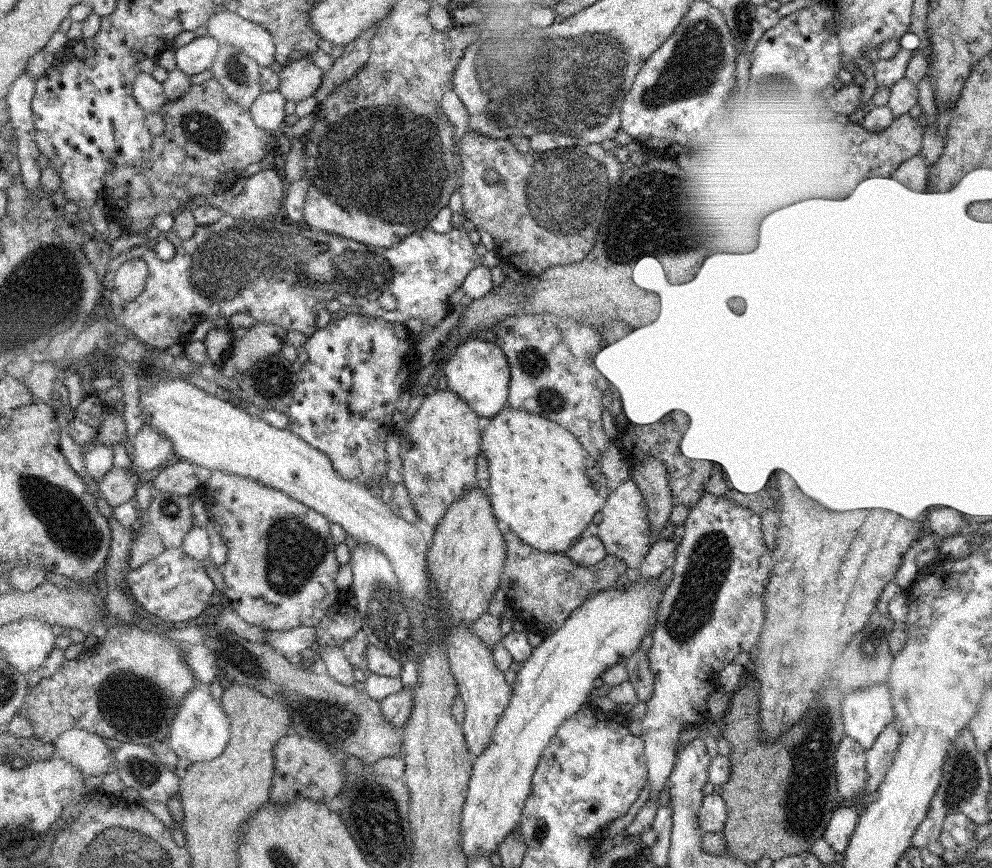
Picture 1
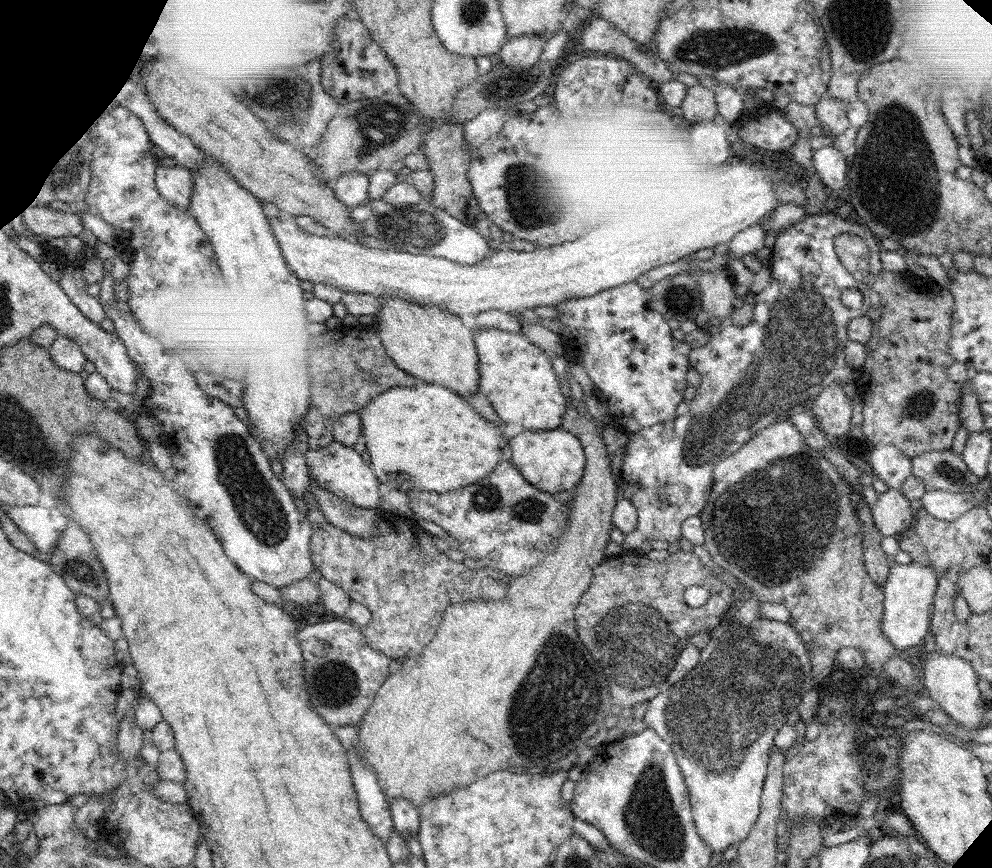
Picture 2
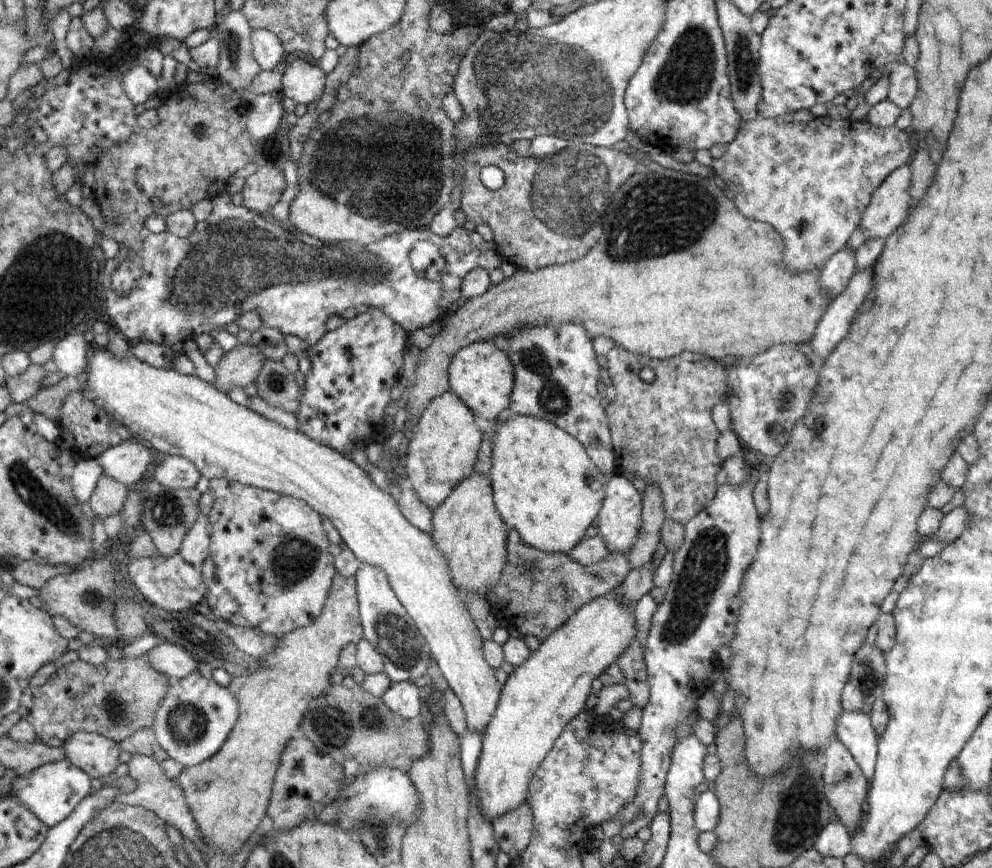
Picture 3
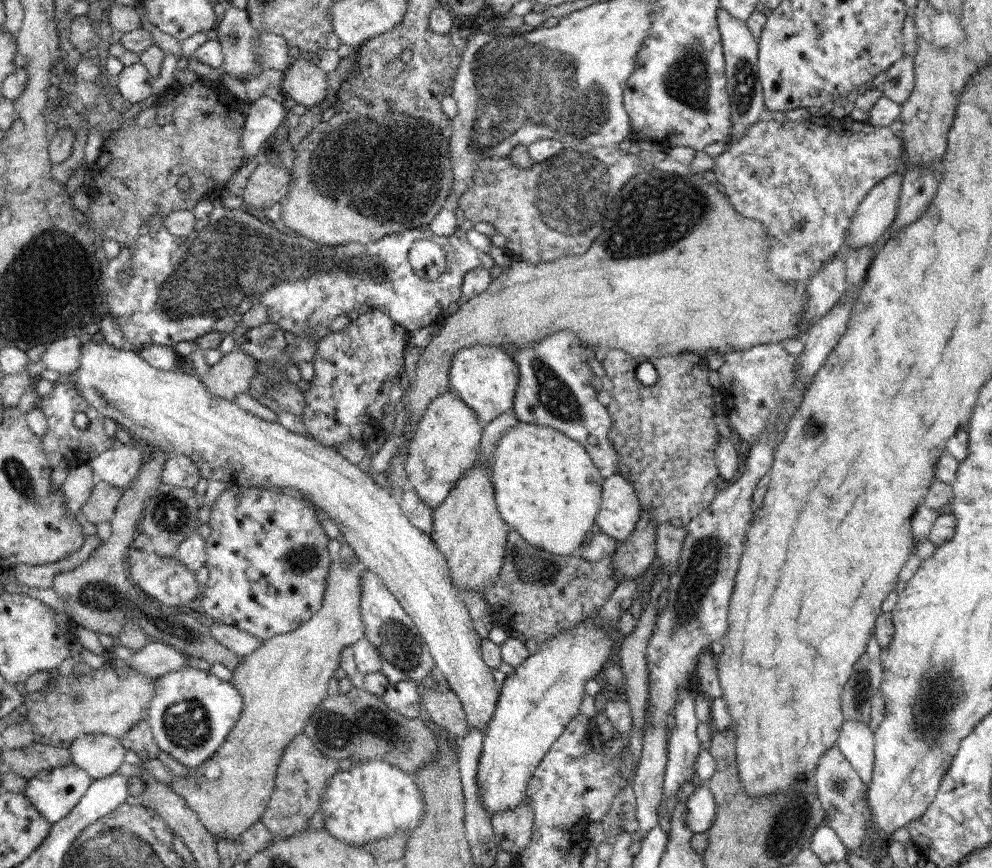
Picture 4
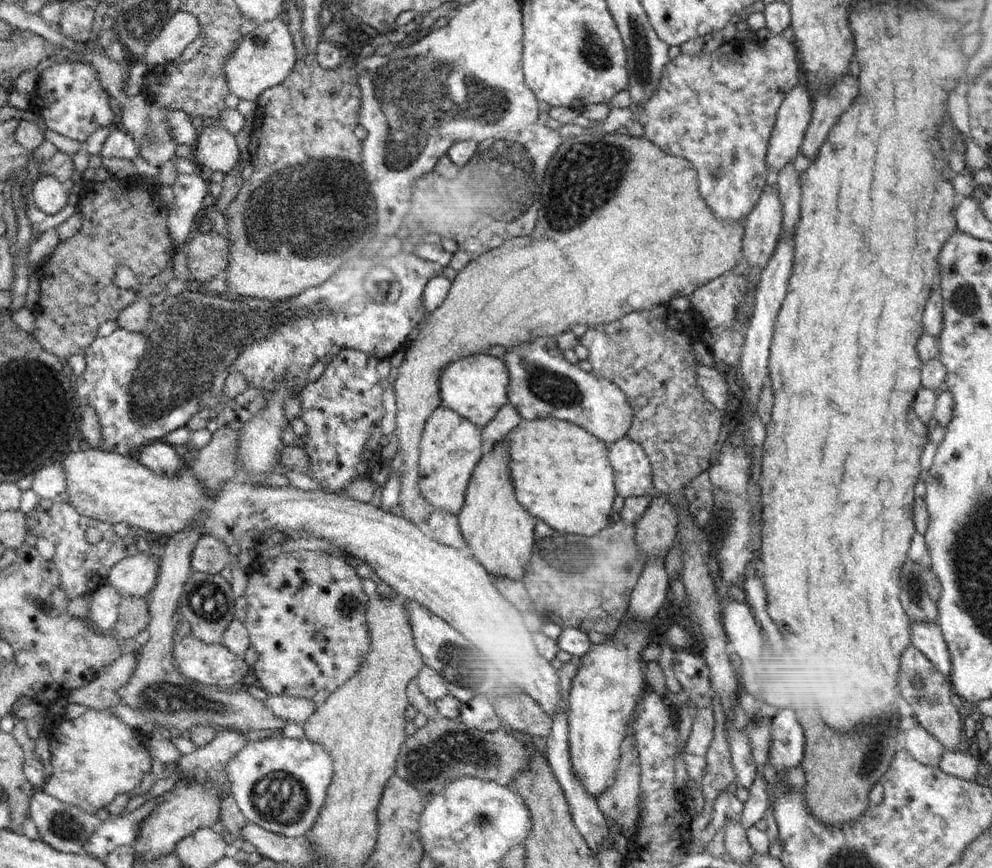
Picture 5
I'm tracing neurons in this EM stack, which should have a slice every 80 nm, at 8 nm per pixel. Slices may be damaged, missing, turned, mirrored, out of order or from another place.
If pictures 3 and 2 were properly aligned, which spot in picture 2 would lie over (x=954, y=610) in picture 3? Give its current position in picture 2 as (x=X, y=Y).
(x=66, y=671)

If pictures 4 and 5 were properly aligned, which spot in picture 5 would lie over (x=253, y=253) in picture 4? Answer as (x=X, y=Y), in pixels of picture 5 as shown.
(x=213, y=327)

